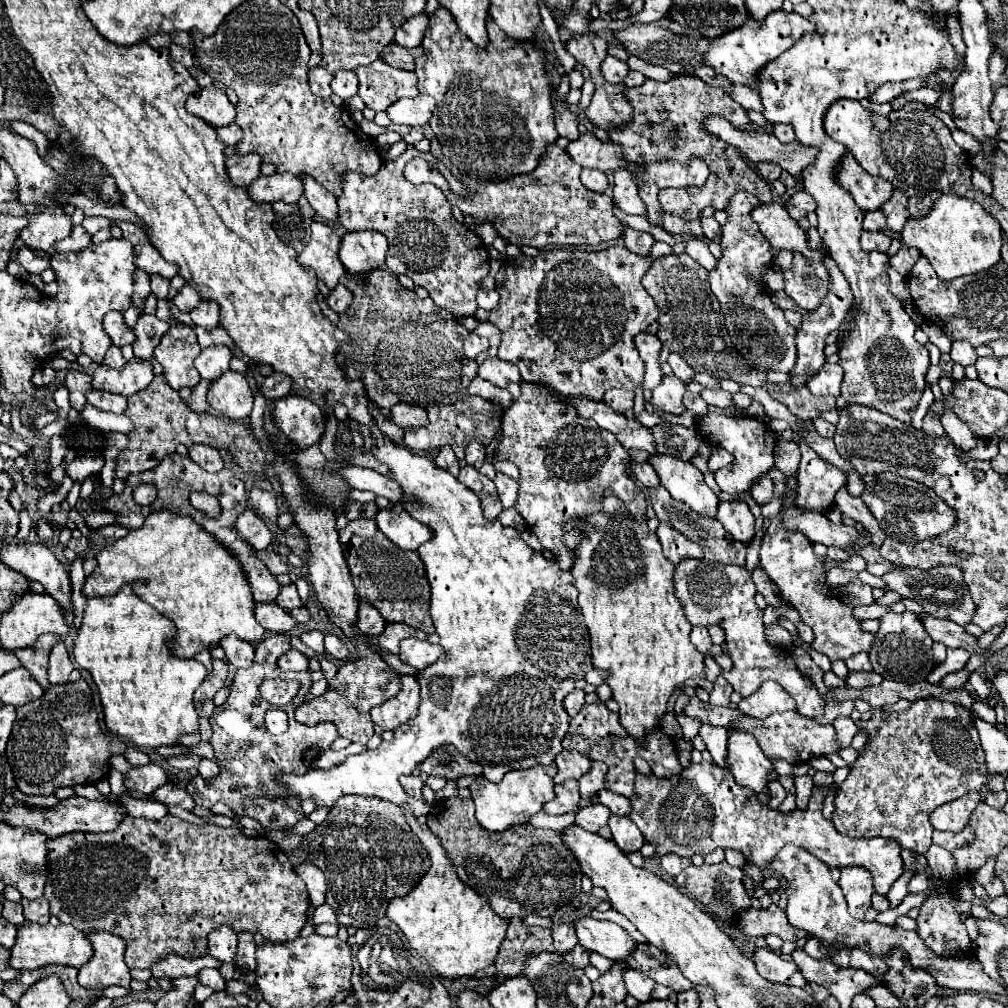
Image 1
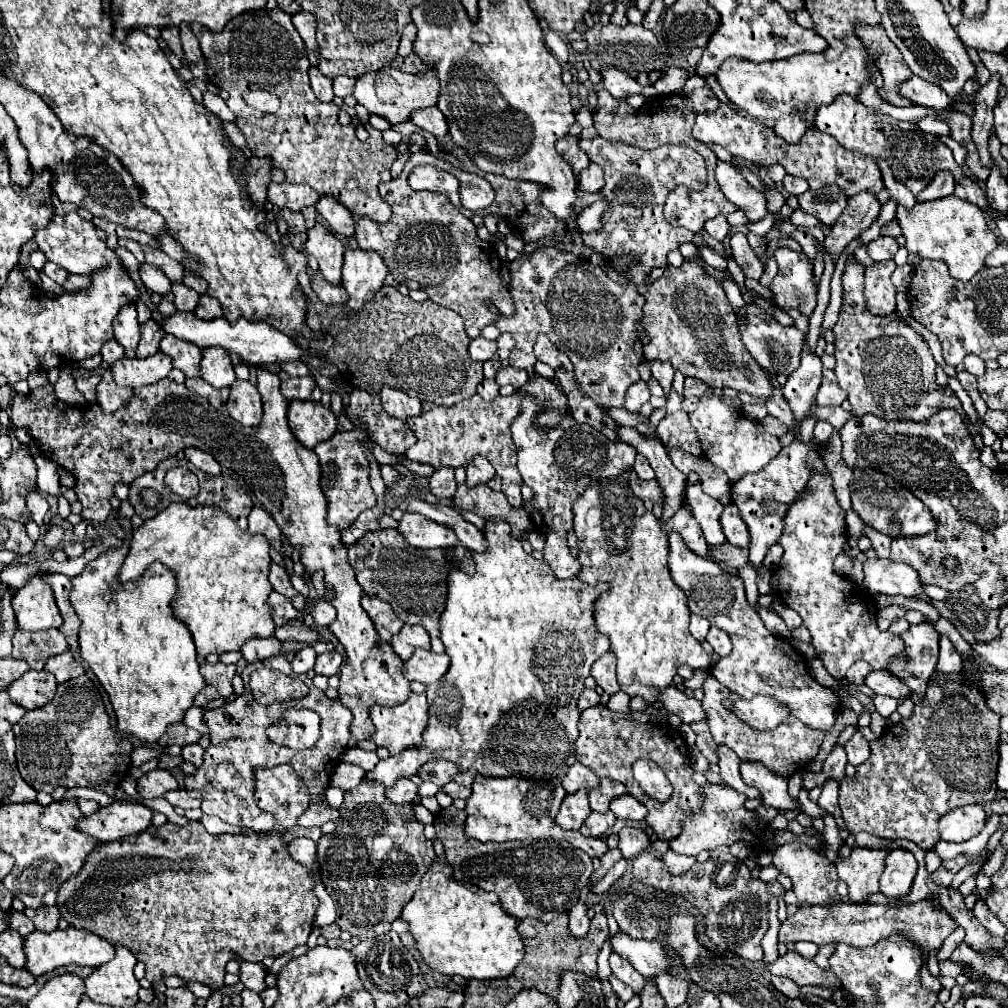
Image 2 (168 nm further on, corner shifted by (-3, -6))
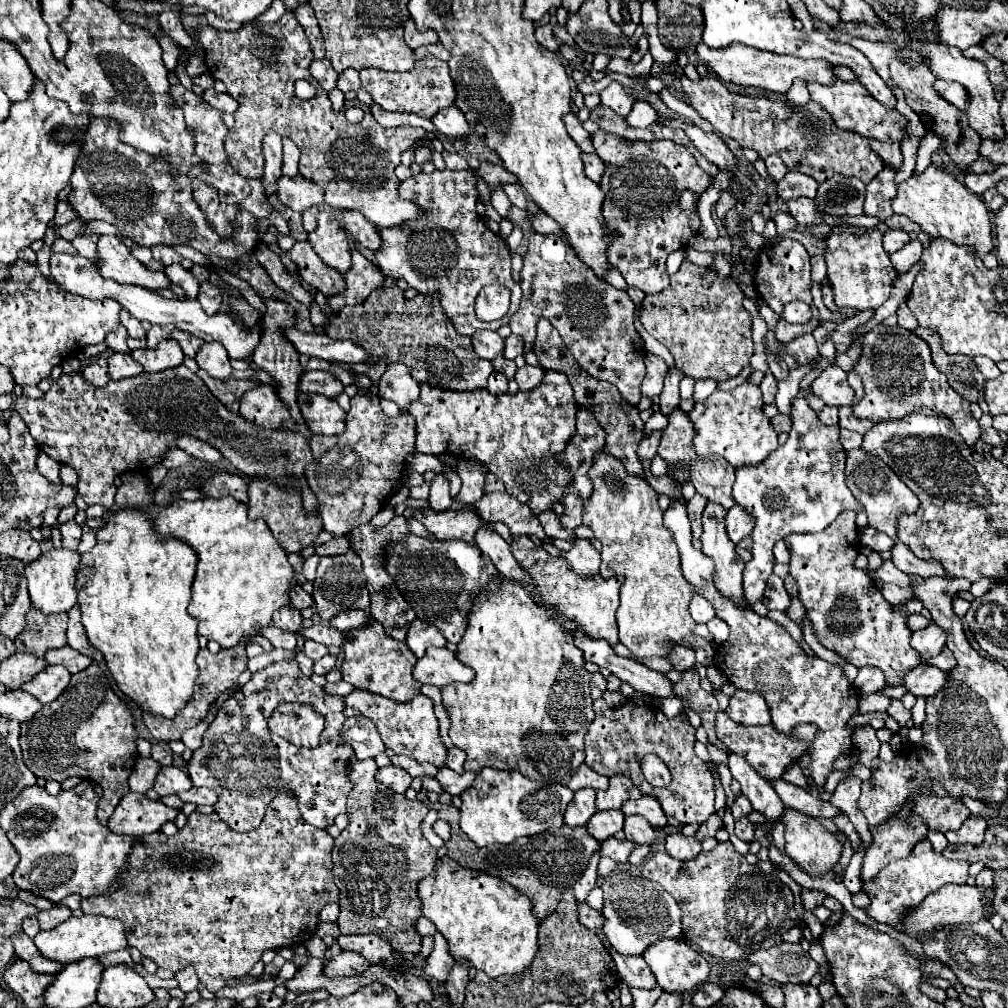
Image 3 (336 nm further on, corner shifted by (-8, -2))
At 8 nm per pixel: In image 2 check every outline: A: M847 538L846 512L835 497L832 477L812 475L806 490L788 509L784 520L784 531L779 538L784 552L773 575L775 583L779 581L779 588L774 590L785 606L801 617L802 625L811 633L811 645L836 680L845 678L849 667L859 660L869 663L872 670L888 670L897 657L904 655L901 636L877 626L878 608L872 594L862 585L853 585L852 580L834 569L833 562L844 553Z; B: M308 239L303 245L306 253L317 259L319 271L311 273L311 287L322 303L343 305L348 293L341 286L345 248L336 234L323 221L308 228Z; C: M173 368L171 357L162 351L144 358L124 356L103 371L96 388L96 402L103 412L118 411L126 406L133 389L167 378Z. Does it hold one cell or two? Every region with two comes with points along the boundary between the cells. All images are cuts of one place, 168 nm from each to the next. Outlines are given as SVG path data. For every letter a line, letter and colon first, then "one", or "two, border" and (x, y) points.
A: one
B: two, border (318, 271), (329, 282), (340, 285)
C: two, border (110, 367), (111, 376), (119, 385), (131, 386), (133, 388)

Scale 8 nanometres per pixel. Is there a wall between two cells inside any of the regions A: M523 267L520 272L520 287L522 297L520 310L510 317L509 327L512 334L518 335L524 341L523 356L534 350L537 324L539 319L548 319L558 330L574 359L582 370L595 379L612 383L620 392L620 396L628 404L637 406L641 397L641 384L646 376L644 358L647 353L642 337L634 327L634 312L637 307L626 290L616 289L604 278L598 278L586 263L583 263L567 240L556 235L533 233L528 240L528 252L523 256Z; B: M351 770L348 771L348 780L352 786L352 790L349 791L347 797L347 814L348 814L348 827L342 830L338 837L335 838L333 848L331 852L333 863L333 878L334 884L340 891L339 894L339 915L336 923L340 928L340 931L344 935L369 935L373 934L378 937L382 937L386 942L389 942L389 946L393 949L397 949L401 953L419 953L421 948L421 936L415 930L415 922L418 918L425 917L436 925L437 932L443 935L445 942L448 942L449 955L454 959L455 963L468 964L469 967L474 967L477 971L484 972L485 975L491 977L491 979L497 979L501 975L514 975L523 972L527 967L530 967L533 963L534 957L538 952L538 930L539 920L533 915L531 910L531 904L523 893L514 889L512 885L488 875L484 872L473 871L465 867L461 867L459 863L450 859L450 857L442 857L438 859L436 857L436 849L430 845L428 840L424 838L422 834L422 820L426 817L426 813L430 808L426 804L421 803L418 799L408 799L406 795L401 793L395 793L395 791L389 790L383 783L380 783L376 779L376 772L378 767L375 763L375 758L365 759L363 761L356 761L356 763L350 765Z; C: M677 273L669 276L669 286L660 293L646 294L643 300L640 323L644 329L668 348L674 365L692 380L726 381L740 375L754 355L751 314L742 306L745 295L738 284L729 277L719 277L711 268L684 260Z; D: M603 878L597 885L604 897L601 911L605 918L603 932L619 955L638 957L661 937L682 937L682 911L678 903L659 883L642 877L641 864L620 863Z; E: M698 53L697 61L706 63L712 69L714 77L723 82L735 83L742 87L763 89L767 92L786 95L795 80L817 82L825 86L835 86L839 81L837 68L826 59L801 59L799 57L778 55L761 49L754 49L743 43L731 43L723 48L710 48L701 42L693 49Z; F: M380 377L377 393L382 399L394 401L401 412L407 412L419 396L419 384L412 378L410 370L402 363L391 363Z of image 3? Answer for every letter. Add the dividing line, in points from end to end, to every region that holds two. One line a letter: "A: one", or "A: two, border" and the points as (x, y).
A: one
B: two, border (438, 859), (433, 866), (433, 870), (416, 885), (416, 897), (420, 902), (421, 914)
C: one
D: one
E: one
F: one

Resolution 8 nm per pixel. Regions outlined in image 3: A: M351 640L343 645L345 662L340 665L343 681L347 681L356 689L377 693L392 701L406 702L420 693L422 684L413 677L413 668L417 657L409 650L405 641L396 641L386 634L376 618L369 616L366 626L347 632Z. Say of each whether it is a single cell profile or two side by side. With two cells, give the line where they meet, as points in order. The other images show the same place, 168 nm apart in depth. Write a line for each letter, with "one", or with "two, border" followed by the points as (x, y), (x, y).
A: one

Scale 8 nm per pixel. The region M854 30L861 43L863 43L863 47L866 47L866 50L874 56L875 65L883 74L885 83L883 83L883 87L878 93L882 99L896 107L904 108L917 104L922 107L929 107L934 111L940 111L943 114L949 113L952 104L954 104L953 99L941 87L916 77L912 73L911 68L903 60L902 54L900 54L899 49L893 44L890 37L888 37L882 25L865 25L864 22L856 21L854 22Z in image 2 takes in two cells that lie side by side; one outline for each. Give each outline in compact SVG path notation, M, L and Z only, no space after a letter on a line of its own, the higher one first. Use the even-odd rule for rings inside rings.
M854 22L856 35L863 43L863 47L875 58L875 65L883 74L883 87L878 95L896 107L910 107L914 103L903 98L900 94L900 84L913 76L911 68L903 60L899 49L893 44L884 27L865 25L864 22Z
M914 74L909 80L900 84L900 94L914 104L929 107L943 114L949 113L954 104L953 99L941 87L916 77Z

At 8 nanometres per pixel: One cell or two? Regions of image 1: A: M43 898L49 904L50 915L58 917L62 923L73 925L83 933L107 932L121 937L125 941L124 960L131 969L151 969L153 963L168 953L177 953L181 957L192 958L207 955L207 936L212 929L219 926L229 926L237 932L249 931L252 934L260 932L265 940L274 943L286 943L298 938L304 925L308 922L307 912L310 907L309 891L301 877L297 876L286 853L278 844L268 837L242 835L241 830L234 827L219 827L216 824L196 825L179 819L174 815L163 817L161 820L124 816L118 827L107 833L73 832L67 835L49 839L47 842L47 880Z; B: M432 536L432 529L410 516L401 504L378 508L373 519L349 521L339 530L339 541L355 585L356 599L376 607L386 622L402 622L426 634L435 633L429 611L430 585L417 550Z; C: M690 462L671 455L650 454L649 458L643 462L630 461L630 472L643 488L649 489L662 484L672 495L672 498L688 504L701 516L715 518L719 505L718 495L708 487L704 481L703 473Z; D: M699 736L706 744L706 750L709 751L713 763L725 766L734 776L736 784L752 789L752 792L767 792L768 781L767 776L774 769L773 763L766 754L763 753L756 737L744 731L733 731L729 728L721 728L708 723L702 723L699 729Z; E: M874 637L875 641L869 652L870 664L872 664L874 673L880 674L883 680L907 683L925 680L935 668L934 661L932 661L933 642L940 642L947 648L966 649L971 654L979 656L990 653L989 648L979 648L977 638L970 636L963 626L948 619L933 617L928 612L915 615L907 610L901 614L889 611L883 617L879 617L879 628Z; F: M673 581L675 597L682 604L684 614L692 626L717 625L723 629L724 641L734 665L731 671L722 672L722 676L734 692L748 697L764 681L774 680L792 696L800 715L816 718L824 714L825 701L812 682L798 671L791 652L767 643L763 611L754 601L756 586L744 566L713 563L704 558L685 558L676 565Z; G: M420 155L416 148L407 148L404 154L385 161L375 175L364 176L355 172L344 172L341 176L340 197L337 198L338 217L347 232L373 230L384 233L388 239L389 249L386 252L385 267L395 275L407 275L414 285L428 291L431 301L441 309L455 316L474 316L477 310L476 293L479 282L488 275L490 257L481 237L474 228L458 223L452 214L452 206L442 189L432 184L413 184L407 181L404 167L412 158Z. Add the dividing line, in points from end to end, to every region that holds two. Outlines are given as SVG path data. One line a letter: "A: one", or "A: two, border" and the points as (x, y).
A: one
B: two, border (373, 519), (376, 527), (397, 546), (405, 550), (416, 550)
C: two, border (647, 459), (647, 462), (653, 468), (661, 483)
D: two, border (729, 730), (726, 744), (726, 766)
E: two, border (917, 615), (924, 629), (932, 642)
F: one
G: one

